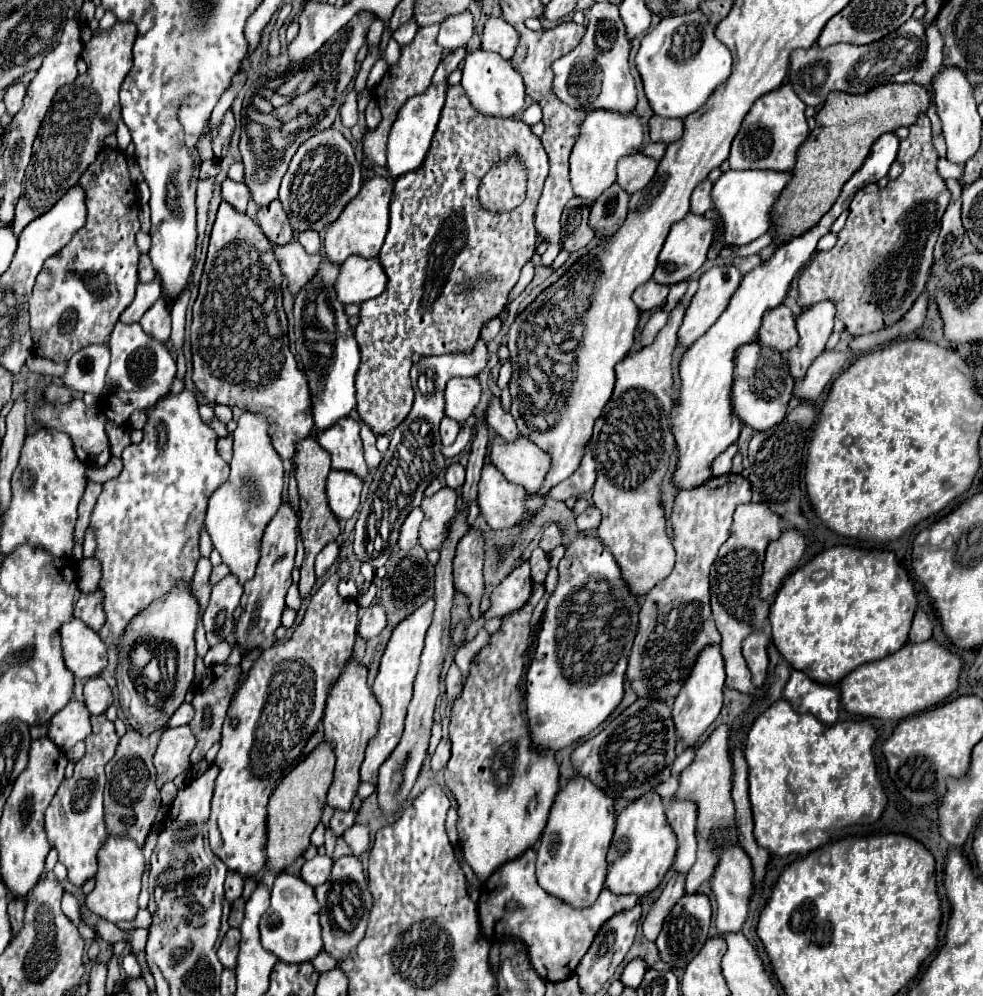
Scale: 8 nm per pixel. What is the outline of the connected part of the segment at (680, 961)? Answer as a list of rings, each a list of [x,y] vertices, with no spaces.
[[[684,894],[674,906],[672,912],[668,912],[662,932],[656,940],[656,946],[660,950],[660,958],[670,964],[672,968],[684,968],[704,946],[708,938],[708,926],[710,926],[710,900],[706,894]]]

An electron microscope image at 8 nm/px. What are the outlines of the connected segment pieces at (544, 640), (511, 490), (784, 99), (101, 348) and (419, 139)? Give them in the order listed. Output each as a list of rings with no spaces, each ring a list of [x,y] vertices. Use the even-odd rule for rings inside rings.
[[[578,534],[576,540],[566,546],[566,554],[558,564],[558,574],[560,578],[544,608],[536,652],[526,674],[528,724],[534,744],[544,750],[560,750],[588,736],[620,704],[624,696],[628,654],[638,630],[640,612],[638,598],[630,592],[612,552],[600,538]]]
[[[484,464],[482,478],[478,482],[478,506],[490,528],[494,528],[494,530],[512,528],[512,526],[518,526],[520,522],[528,520],[530,518],[528,508],[526,508],[528,498],[530,498],[530,494],[524,492],[522,486],[508,482],[494,464]]]
[[[790,84],[780,86],[758,98],[758,102],[750,108],[748,116],[742,122],[740,132],[732,142],[732,150],[728,156],[732,170],[760,168],[760,170],[778,170],[790,172],[796,164],[796,154],[802,142],[808,138],[808,122],[804,114],[806,106],[790,88]]]
[[[108,344],[82,348],[68,360],[68,372],[64,374],[64,382],[74,392],[88,392],[98,398],[104,390],[104,376],[108,372],[108,364]]]
[[[466,46],[462,48],[456,48],[452,50],[442,62],[440,66],[436,68],[436,74],[432,78],[432,84],[426,88],[426,92],[422,92],[420,96],[412,96],[404,108],[398,112],[398,118],[396,122],[392,124],[392,132],[388,136],[388,172],[392,178],[398,178],[410,170],[416,170],[428,148],[430,148],[430,142],[432,142],[432,136],[434,136],[434,130],[436,130],[436,124],[438,124],[438,118],[440,118],[440,110],[444,106],[444,100],[446,100],[446,88],[448,88],[448,76],[458,68],[460,60],[464,58],[466,54]]]

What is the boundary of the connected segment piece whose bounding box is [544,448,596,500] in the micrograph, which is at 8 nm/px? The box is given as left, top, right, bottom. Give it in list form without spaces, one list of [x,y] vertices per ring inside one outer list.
[[[584,448],[584,460],[580,462],[580,468],[566,480],[562,480],[556,488],[550,488],[546,492],[546,500],[566,500],[570,496],[582,496],[586,492],[592,490],[596,482],[596,468],[594,468],[594,458],[592,458],[592,450]]]

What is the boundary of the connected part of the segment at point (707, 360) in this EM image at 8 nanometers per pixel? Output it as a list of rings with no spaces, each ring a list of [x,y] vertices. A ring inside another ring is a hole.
[[[894,132],[882,134],[874,142],[862,168],[844,184],[836,204],[820,218],[820,222],[816,226],[812,226],[810,230],[806,230],[802,236],[796,236],[796,238],[788,240],[786,244],[778,246],[776,252],[766,262],[762,262],[758,268],[750,270],[744,276],[736,294],[732,296],[728,308],[722,312],[722,316],[684,354],[684,358],[680,362],[680,378],[682,378],[680,400],[678,400],[676,408],[672,410],[672,430],[676,436],[676,444],[678,444],[678,470],[674,472],[674,482],[678,488],[696,488],[696,486],[704,484],[710,478],[708,468],[712,466],[712,460],[738,440],[742,422],[736,416],[736,412],[732,412],[732,380],[734,380],[734,368],[736,368],[734,366],[736,350],[748,342],[758,340],[762,316],[768,310],[784,304],[792,280],[802,272],[802,268],[810,260],[812,252],[816,250],[818,240],[822,236],[826,236],[830,232],[834,220],[842,212],[848,210],[848,204],[852,202],[852,198],[858,190],[862,190],[866,184],[878,182],[880,178],[884,178],[888,174],[892,162],[896,160],[898,146],[900,146],[900,140]]]

